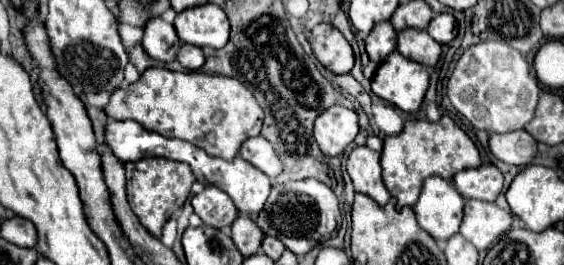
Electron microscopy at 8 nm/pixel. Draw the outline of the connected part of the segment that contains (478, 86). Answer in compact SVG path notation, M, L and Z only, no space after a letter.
M480 42L470 46L458 60L450 80L448 98L470 124L488 134L522 130L534 116L540 96L538 80L530 74L524 56L504 42Z

